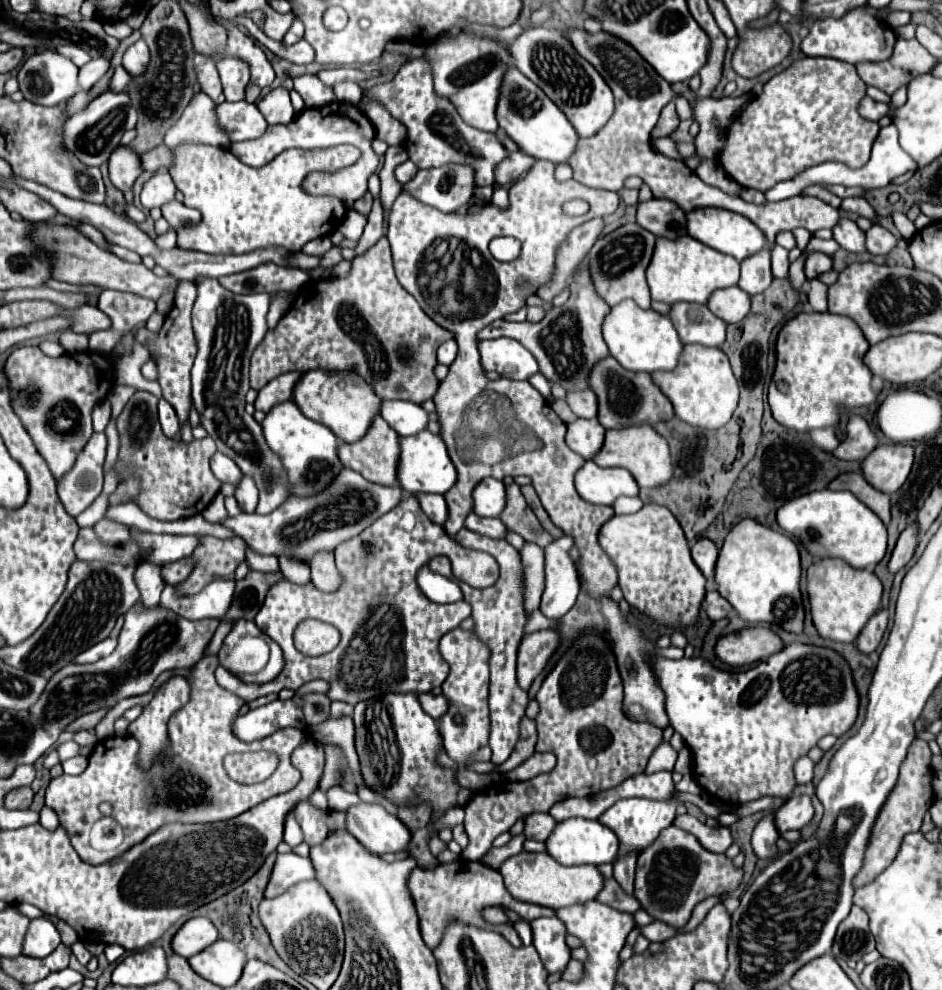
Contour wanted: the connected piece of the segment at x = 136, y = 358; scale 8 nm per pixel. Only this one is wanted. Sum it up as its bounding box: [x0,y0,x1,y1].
[116,341,160,397]

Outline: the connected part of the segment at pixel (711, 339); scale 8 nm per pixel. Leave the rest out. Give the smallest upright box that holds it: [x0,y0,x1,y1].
[670,305,726,347]

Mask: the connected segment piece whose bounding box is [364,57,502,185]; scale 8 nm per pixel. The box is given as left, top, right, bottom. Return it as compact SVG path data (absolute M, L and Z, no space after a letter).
M424 57L408 61L390 83L372 87L364 93L370 93L374 99L382 101L388 111L406 125L406 151L410 155L410 161L414 161L420 169L440 167L444 163L468 163L476 169L478 185L494 185L494 171L502 161L498 155L498 147L502 147L502 143L496 139L496 133L486 133L464 125L460 115L456 113L456 107L450 105L450 99L436 95L430 67Z

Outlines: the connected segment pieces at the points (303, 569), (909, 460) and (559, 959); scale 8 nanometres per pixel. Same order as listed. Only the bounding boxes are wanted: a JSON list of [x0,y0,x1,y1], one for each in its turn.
[[280,559,310,583],[862,443,914,493],[532,917,570,973]]

